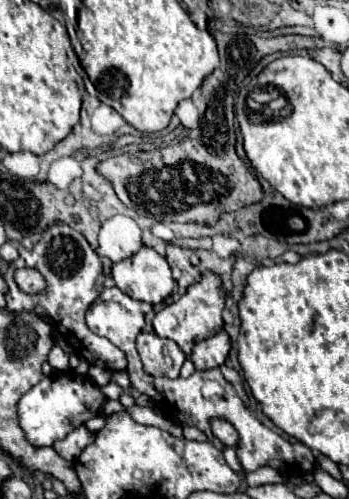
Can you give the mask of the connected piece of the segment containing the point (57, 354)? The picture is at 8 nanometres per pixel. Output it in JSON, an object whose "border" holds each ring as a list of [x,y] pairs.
{"border":[[[54,346],[48,354],[48,364],[54,370],[68,370],[68,354],[60,346]]]}

